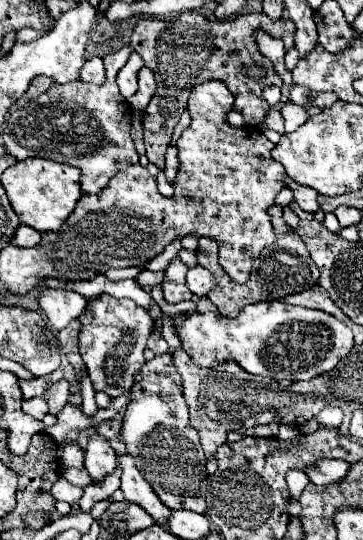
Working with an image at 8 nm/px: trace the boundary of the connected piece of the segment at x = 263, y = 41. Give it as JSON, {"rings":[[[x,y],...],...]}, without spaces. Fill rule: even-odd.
{"rings":[[[257,32],[257,46],[261,50],[263,56],[267,56],[273,64],[275,64],[275,70],[277,74],[281,76],[281,80],[285,84],[293,84],[291,80],[291,72],[285,68],[285,62],[283,62],[283,56],[285,56],[285,48],[281,44],[281,40],[265,34],[265,32]]]}

